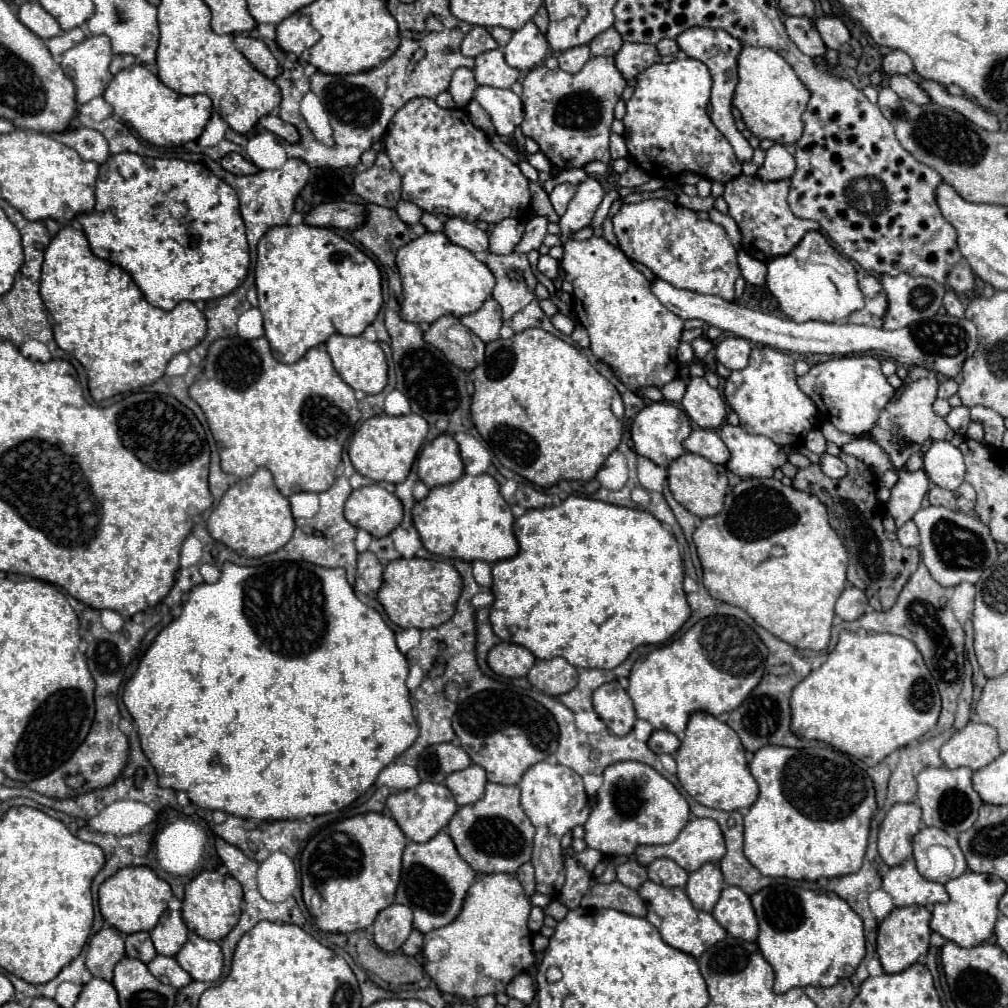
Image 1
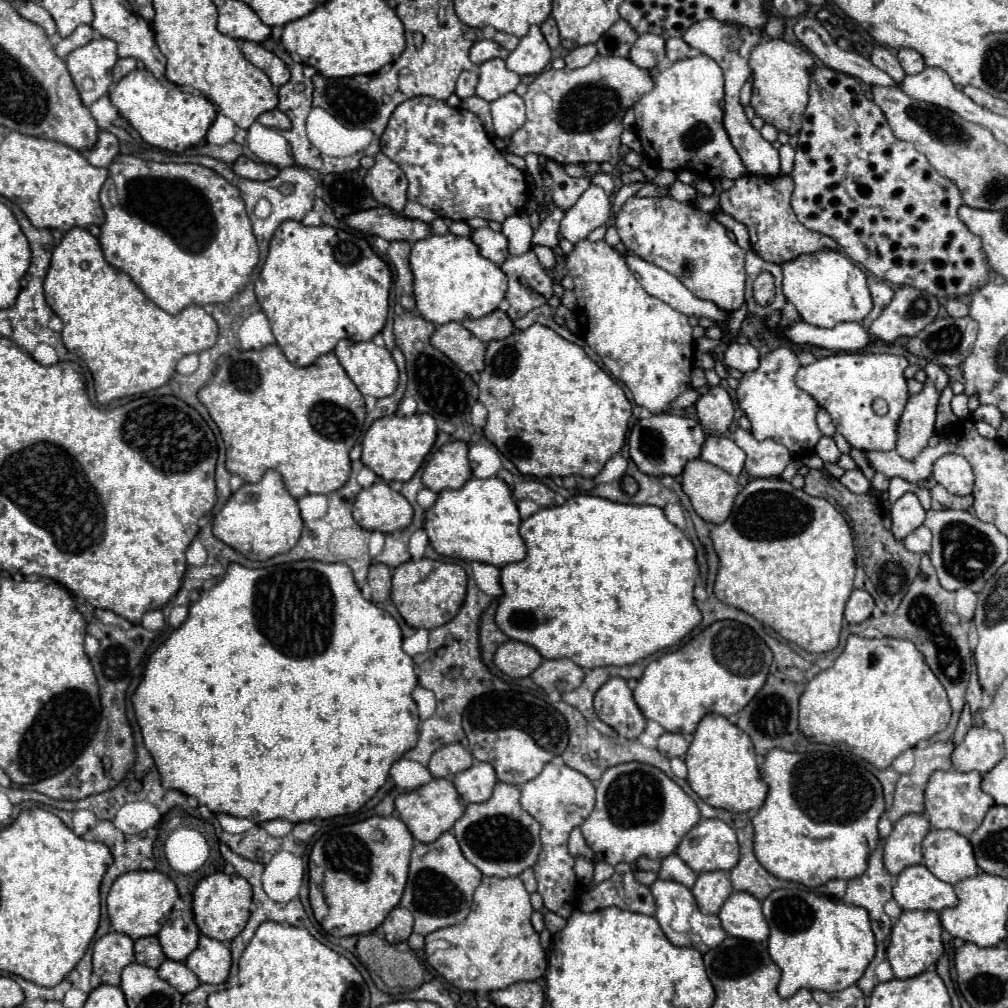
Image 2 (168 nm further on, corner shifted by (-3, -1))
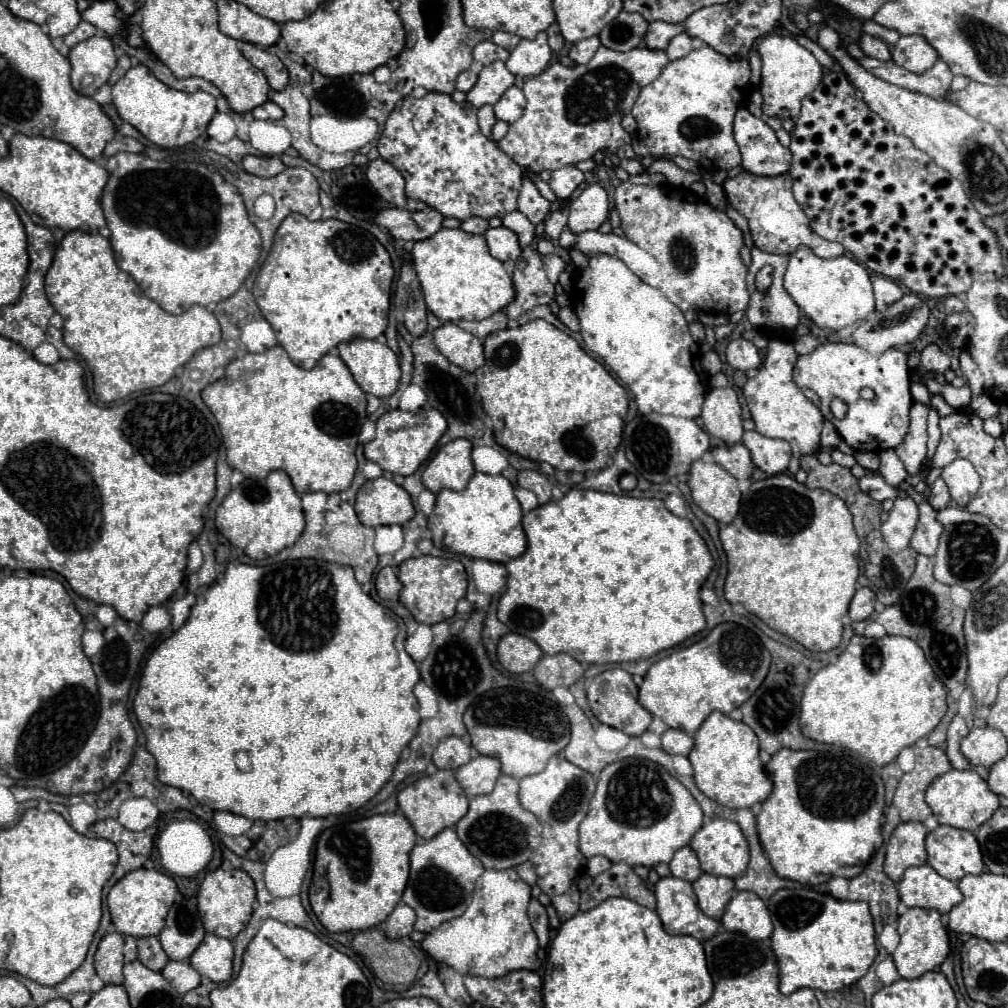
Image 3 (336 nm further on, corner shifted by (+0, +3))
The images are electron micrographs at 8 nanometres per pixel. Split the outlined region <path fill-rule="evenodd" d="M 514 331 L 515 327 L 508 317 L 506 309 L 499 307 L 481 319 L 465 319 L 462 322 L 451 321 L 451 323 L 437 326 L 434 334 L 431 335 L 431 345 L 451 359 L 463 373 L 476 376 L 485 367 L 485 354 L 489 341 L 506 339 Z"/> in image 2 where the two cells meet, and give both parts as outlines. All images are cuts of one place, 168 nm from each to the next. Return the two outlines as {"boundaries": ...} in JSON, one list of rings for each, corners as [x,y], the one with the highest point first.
{"boundaries":[[[[502,307],[481,319],[465,319],[462,321],[462,326],[484,344],[488,344],[489,341],[506,339],[515,331],[512,320],[508,317],[506,309]]],[[[451,321],[451,323],[437,326],[434,334],[431,335],[431,345],[444,353],[448,359],[451,359],[463,373],[476,376],[485,367],[487,344],[484,344],[484,342],[472,335],[468,329],[465,329],[462,322]]]]}

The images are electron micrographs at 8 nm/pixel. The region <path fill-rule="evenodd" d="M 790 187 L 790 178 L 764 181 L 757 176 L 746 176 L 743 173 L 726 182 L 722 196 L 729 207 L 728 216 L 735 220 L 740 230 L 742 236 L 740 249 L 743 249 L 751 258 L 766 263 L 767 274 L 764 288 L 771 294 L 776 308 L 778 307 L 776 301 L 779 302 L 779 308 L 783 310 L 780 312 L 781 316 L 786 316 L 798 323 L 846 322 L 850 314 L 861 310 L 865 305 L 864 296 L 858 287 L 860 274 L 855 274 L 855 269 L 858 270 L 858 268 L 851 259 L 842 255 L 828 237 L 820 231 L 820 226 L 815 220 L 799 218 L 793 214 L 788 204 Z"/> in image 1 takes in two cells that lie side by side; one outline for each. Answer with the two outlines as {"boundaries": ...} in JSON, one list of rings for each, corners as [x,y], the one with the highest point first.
{"boundaries":[[[[743,173],[724,185],[722,196],[729,207],[728,216],[735,220],[742,236],[740,249],[751,258],[766,263],[776,256],[788,254],[806,232],[820,231],[815,220],[799,218],[793,214],[788,204],[790,187],[790,178],[764,181],[757,176],[746,176]]],[[[822,231],[806,232],[788,254],[769,259],[766,268],[765,290],[771,294],[776,308],[776,301],[779,302],[783,310],[781,316],[794,322],[846,322],[850,314],[865,305],[858,287],[860,274],[855,274],[857,266],[842,255]]]]}

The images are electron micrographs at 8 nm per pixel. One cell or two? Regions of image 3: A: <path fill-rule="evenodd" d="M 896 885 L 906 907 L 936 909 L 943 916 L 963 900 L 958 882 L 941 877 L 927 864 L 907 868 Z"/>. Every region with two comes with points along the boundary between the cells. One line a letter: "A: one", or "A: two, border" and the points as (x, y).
A: one

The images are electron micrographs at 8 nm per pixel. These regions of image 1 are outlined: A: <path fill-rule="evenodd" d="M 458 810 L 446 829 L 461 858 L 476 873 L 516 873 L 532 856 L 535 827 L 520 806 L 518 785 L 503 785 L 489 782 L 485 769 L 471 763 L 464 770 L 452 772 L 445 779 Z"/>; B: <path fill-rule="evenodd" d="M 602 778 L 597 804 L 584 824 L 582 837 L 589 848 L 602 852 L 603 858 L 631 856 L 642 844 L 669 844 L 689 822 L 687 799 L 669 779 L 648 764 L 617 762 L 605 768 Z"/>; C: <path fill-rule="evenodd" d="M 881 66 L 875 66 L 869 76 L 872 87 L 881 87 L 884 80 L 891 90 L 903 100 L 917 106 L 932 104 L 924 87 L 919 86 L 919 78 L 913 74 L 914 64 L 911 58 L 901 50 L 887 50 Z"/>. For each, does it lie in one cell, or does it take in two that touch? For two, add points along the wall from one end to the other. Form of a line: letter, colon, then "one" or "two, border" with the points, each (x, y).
A: two, border (487, 780), (484, 785), (483, 794), (479, 799), (472, 803), (461, 805), (458, 808)
B: one
C: two, border (912, 74), (893, 73), (886, 79)

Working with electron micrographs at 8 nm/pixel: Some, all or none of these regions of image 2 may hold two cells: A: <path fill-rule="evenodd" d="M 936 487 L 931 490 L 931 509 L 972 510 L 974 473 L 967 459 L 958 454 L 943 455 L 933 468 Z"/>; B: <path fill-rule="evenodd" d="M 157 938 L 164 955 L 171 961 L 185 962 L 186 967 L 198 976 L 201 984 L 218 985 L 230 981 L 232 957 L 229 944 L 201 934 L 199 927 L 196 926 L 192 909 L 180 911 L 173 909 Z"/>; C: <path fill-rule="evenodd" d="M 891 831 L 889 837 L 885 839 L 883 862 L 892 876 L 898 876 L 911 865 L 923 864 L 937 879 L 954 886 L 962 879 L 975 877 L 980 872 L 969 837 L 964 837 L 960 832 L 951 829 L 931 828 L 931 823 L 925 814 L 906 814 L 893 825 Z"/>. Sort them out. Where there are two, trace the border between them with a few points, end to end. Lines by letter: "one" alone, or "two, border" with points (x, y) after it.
A: two, border (937, 484), (940, 484), (954, 494), (970, 495)
B: two, border (201, 934), (195, 949), (185, 961)
C: two, border (931, 828), (921, 842), (920, 851), (923, 863)

